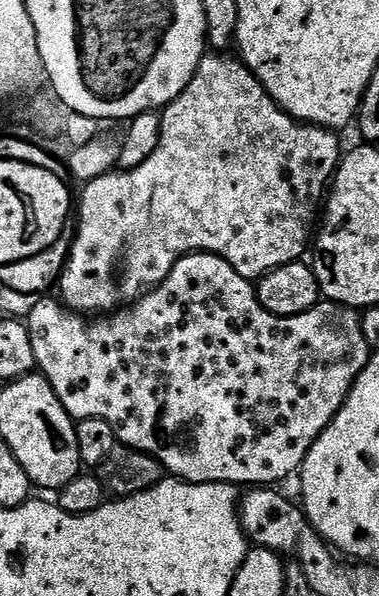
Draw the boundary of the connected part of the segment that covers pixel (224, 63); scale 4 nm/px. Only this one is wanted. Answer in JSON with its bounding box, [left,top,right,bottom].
[57,52,340,316]

